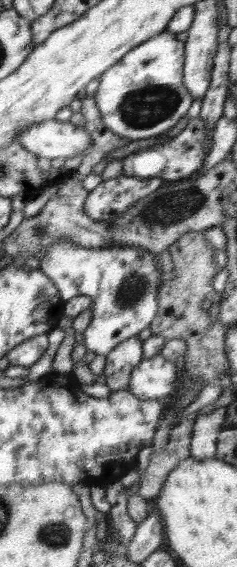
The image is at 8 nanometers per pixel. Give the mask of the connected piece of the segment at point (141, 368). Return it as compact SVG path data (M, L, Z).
M161 354L152 358L143 358L139 366L134 367L128 391L139 400L168 401L176 382L176 370L172 362L166 362Z

